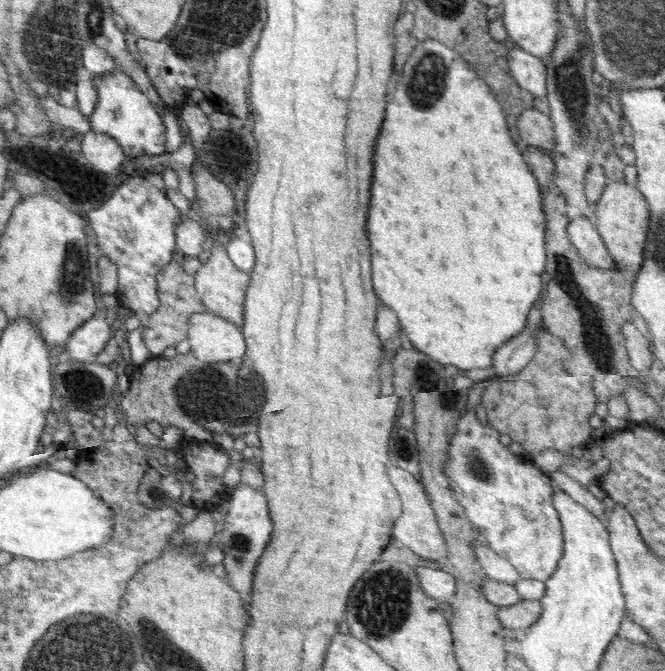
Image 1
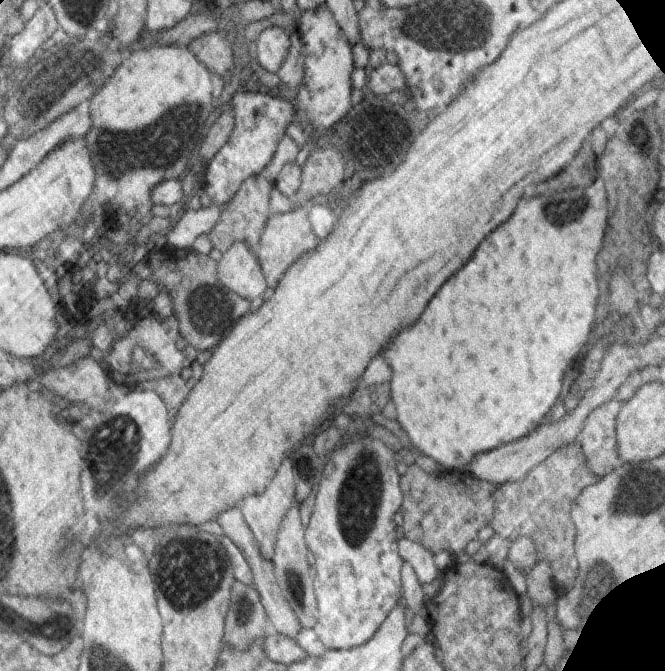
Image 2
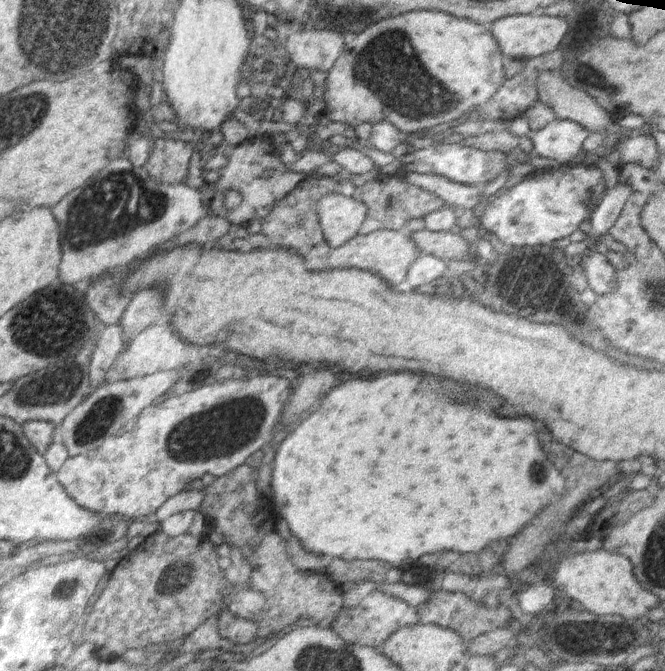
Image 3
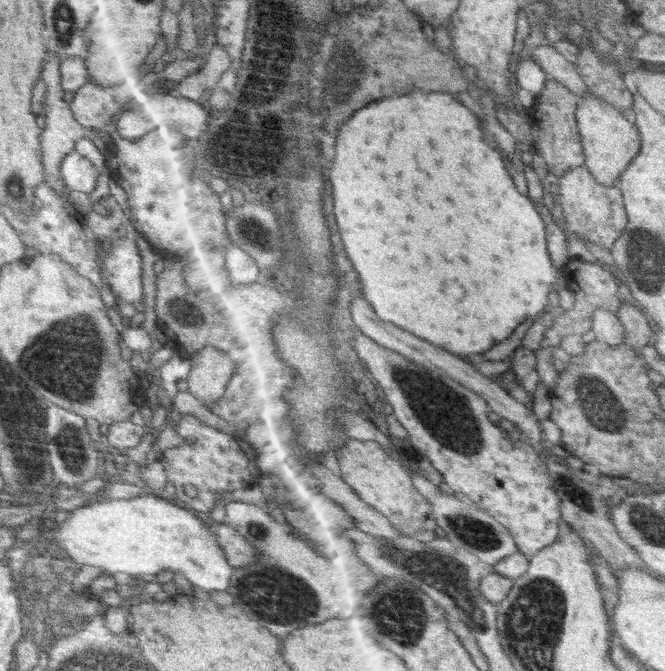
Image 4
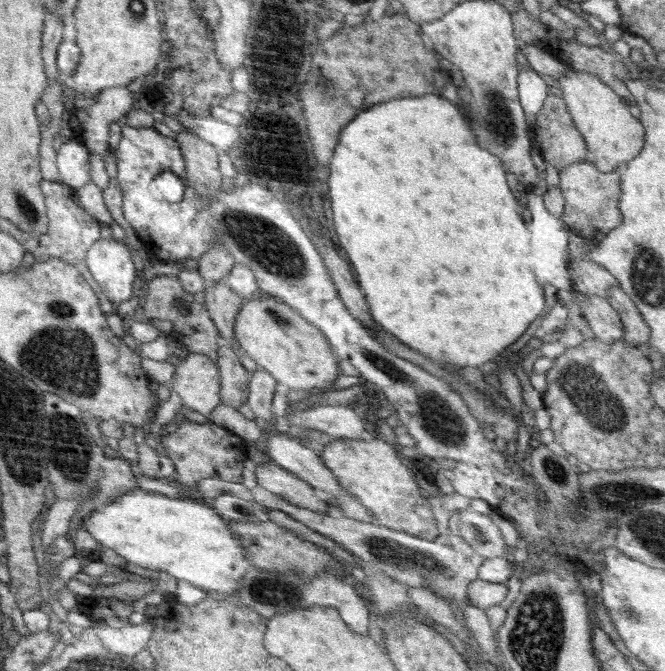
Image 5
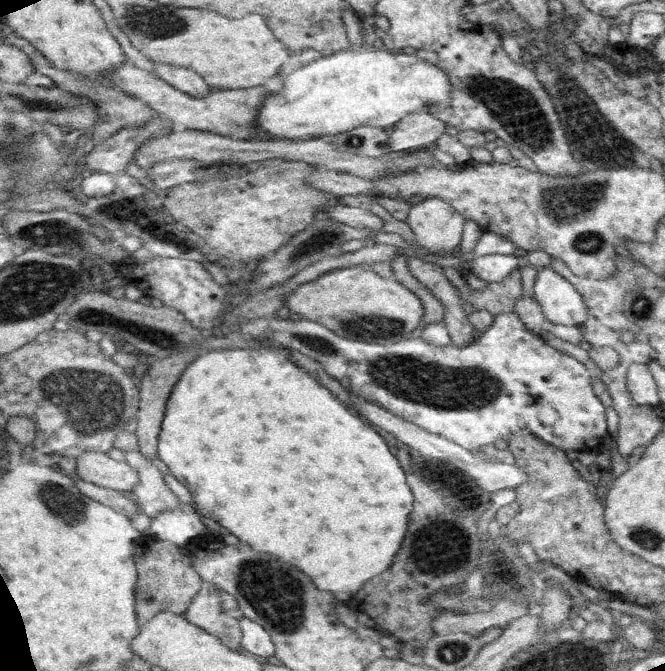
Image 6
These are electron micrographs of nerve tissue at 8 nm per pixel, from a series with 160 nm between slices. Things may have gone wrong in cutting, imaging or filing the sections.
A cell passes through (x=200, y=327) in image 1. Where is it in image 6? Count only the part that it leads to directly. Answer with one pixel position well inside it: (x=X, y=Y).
(x=436, y=227)

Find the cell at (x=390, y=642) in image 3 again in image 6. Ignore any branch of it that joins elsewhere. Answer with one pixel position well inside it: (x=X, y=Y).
(x=170, y=641)

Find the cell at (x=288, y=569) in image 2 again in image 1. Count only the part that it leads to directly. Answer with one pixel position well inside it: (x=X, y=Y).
(x=497, y=568)

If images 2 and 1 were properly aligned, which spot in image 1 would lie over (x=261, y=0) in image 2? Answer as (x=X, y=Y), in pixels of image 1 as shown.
(x=55, y=122)

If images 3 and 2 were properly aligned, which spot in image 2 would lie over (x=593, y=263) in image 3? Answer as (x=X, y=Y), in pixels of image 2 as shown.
(x=394, y=72)

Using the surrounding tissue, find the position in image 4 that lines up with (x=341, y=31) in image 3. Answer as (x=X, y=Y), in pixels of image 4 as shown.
(x=39, y=414)

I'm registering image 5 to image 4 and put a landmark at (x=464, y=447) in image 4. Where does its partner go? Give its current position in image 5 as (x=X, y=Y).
(x=466, y=452)

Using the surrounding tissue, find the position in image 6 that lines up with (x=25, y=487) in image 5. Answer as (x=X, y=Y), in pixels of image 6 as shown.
(x=548, y=69)

